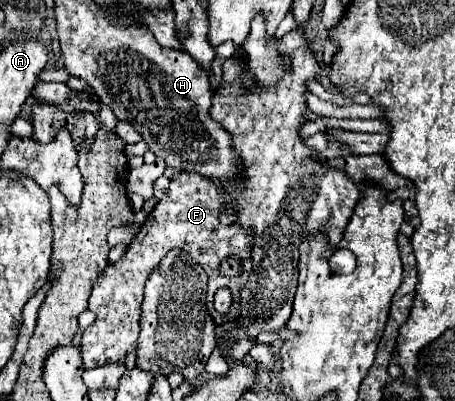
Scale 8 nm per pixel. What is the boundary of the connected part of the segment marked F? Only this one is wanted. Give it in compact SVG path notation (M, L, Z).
M181 173L171 179L169 195L165 195L149 213L125 255L117 263L107 265L101 279L97 279L93 285L89 309L95 313L95 323L83 331L81 339L85 369L95 369L107 363L121 363L125 361L127 353L137 347L145 283L151 271L161 265L161 259L169 251L181 249L191 259L195 259L207 275L219 275L217 267L227 255L237 255L243 261L245 273L251 271L251 249L255 241L251 231L241 223L225 225L219 221L229 205L231 203L227 201L225 191L213 179L191 173Z

